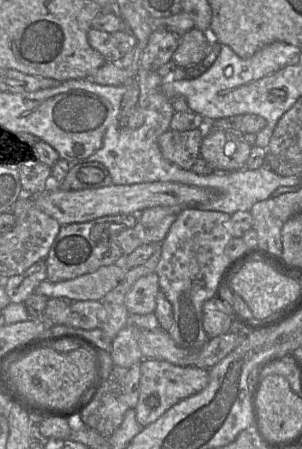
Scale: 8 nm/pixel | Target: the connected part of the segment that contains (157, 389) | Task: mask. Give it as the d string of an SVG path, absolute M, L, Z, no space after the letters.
M144 358L140 362L139 398L135 407L138 423L142 427L153 423L177 402L203 390L208 381L209 369Z

